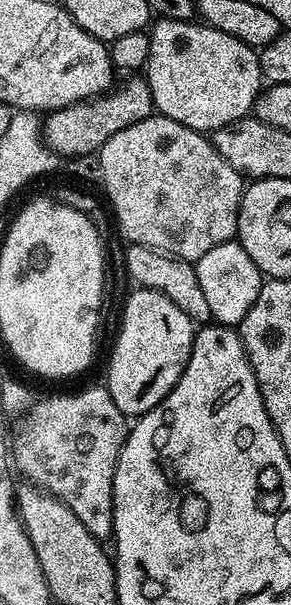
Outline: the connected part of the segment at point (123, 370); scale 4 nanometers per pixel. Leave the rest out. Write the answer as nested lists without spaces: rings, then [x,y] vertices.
[[[150,288],[132,289],[123,306],[123,323],[107,362],[105,385],[113,404],[128,416],[148,414],[181,380],[197,333],[196,323],[191,321],[169,296]]]

